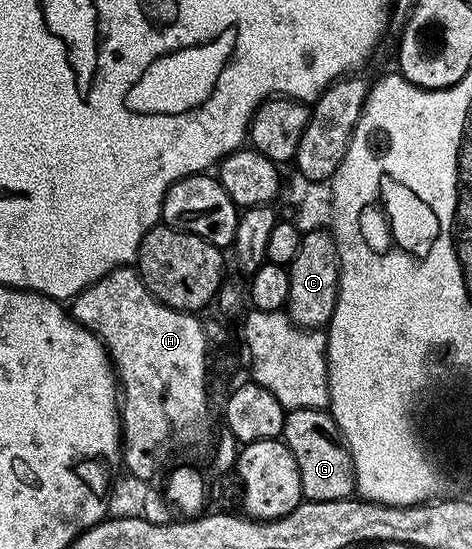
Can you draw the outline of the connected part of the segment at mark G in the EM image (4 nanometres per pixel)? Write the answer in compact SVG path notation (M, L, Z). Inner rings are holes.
M310 407L289 410L284 417L282 440L298 465L301 493L307 502L338 501L353 494L352 458L348 456L340 430L336 428L336 423L327 410Z

